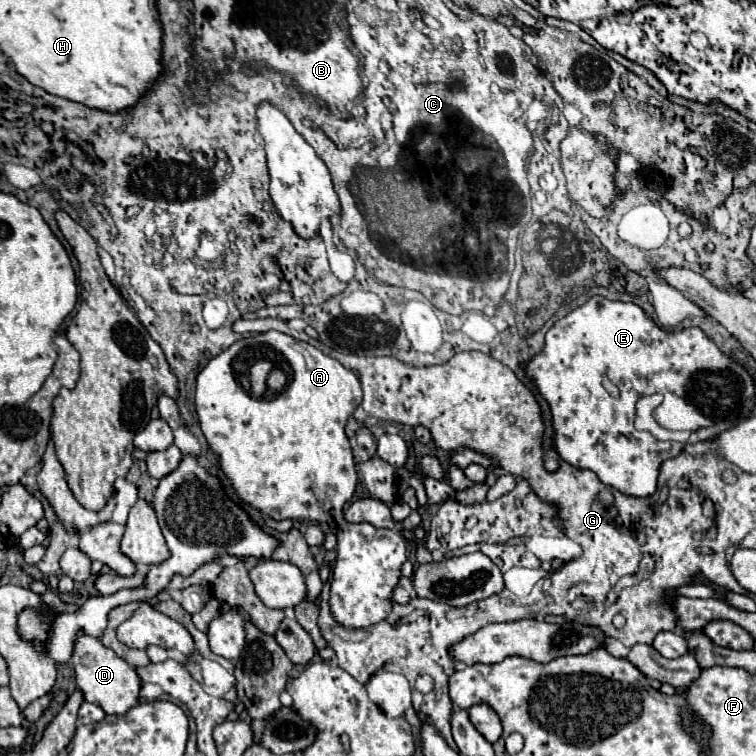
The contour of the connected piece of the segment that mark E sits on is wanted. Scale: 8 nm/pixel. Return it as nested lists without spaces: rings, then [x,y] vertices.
[[[593,296],[583,306],[575,308],[571,314],[555,322],[555,326],[545,336],[543,352],[527,364],[527,376],[535,380],[539,392],[551,406],[553,428],[557,434],[555,450],[559,458],[563,458],[575,468],[593,470],[601,482],[617,488],[623,494],[639,498],[647,498],[655,492],[661,462],[679,454],[681,444],[651,444],[651,440],[645,440],[645,436],[641,438],[641,432],[633,426],[637,398],[661,392],[663,402],[655,412],[657,422],[669,430],[691,430],[695,432],[695,440],[705,440],[737,426],[751,414],[755,406],[753,378],[745,372],[743,366],[727,358],[715,346],[715,342],[703,334],[703,330],[687,328],[665,332],[651,318],[647,318],[639,306],[625,302],[609,302],[599,296]]]

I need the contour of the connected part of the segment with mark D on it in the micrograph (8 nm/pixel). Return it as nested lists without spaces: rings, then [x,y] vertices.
[[[77,636],[77,644],[73,646],[71,660],[75,664],[77,688],[83,692],[85,702],[101,706],[105,714],[125,714],[129,708],[133,708],[139,702],[141,680],[135,672],[135,666],[127,664],[113,650],[105,648],[99,638]]]

